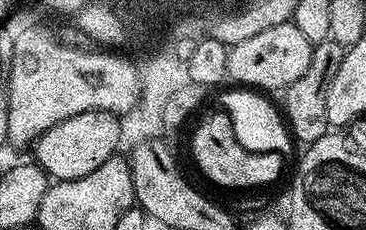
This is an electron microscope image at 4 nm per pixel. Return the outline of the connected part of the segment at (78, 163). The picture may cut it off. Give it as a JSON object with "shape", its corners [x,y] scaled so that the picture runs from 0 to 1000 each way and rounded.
{"shape":[[[230,483],[219,500],[197,500],[197,517],[175,517],[175,535],[153,535],[117,596],[104,600],[90,635],[98,709],[148,787],[205,787],[249,743],[262,743],[273,709],[314,678],[331,635],[331,587],[339,548],[325,513],[284,483]]]}

